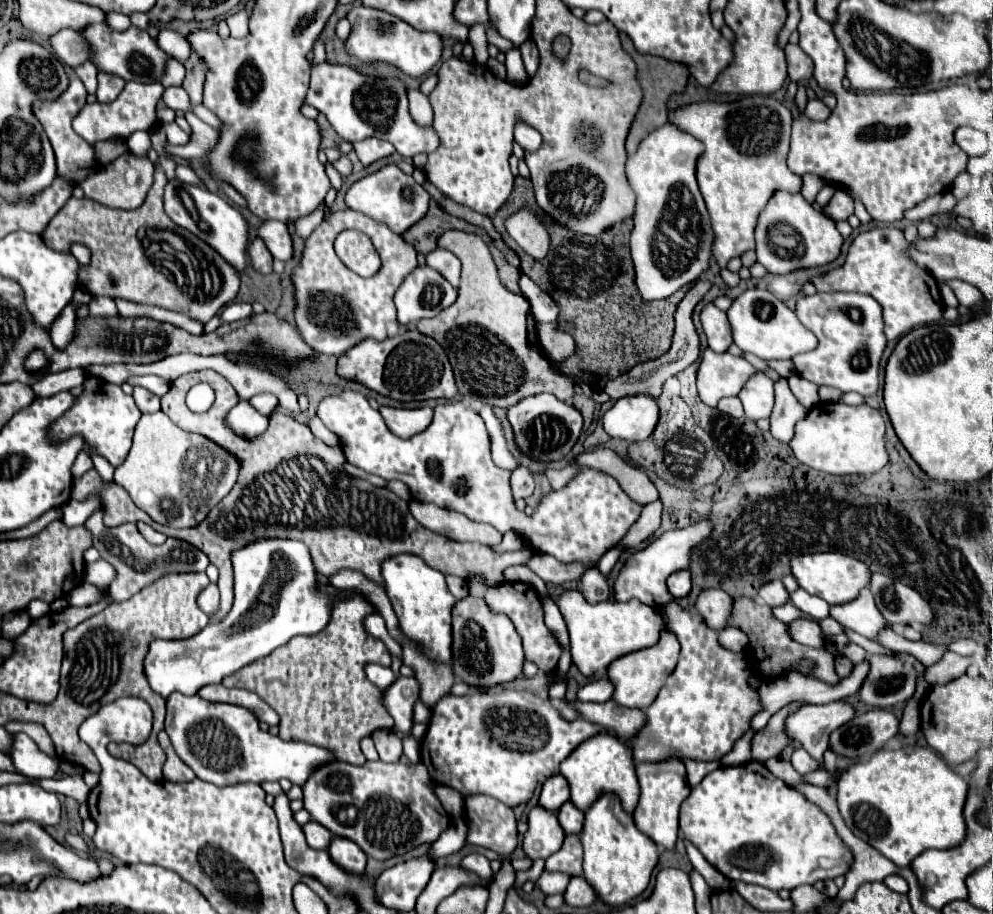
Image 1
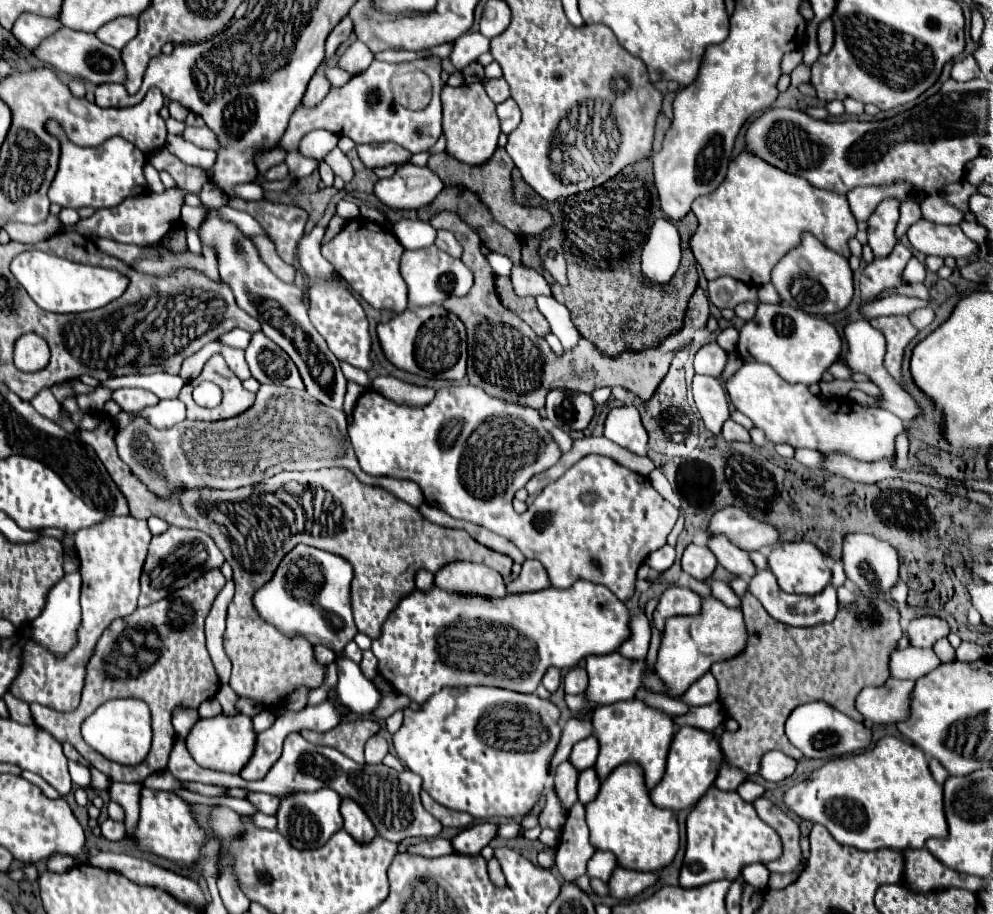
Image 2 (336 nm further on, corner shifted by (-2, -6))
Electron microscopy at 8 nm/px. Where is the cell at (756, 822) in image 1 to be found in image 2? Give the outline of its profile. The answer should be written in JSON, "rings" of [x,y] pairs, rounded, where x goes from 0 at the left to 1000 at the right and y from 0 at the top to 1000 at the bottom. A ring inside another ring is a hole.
{"rings":[[[715,861],[713,868],[703,876],[699,887],[693,892],[691,898],[691,911],[693,911],[693,929],[689,938],[689,946],[685,951],[685,970],[697,973],[705,970],[723,962],[743,962],[745,951],[753,944],[773,944],[777,940],[783,940],[788,935],[788,920],[783,911],[771,903],[763,892],[757,879],[751,879],[743,868],[731,868],[723,865],[721,861]]]}

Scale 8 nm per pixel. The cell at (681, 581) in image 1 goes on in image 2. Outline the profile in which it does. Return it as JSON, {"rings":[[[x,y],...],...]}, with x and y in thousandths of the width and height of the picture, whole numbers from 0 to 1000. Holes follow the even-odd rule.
{"rings":[[[693,596],[689,601],[689,609],[687,609],[687,623],[691,627],[695,627],[697,631],[709,636],[713,633],[719,623],[721,623],[721,609],[717,607],[717,603],[713,598],[705,598],[705,596]]]}

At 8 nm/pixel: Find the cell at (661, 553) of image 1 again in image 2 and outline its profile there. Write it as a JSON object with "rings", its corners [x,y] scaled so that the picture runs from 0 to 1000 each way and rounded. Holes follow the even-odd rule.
{"rings":[[[733,553],[719,561],[711,583],[727,583],[749,603],[763,603],[783,592],[781,577],[759,568],[757,563],[753,563],[753,559],[739,553]]]}

